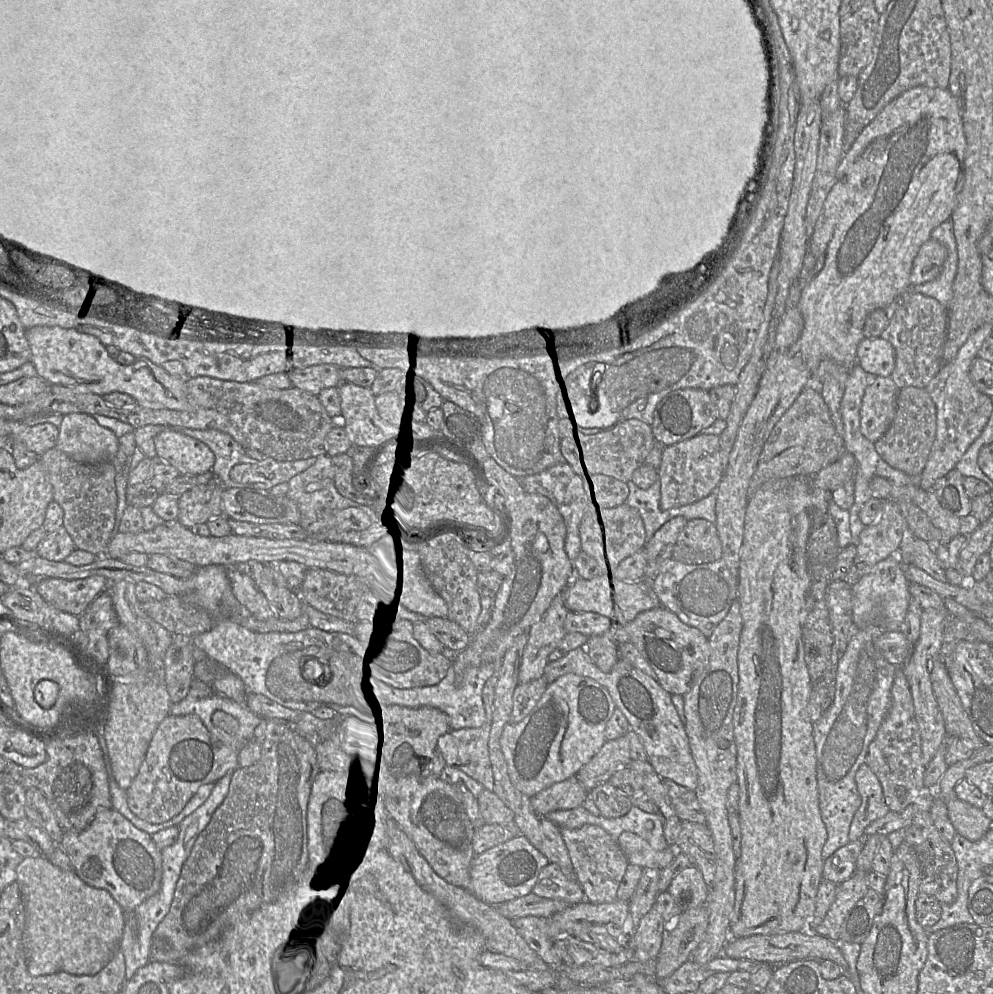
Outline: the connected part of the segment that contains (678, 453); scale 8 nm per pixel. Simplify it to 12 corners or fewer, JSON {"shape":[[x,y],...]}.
{"shape":[[720,436],[665,447],[661,510],[698,502],[724,473]]}

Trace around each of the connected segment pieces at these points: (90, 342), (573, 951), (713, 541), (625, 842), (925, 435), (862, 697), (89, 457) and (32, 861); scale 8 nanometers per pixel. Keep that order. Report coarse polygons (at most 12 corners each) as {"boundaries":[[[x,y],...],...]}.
{"boundaries":[[[25,331],[49,383],[152,408],[192,409],[187,379],[145,357],[122,365],[101,341]],[[573,935],[554,940],[570,966],[616,967],[634,959],[629,942],[613,953]],[[688,521],[672,558],[693,565],[722,558],[716,525]],[[629,831],[618,843],[628,862],[662,870],[677,853],[655,850],[647,840]],[[924,388],[897,394],[894,420],[875,442],[891,467],[923,471],[937,431]],[[854,626],[813,723],[823,860],[850,842],[855,775],[898,667]],[[93,415],[63,416],[55,448],[77,462],[114,459],[119,438]],[[42,855],[16,875],[29,974],[99,973],[127,918]]]}

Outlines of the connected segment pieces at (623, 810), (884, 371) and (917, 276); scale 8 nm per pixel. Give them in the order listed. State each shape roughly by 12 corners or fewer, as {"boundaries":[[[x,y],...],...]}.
{"boundaries":[[[610,781],[590,791],[605,818],[629,812],[633,798]],[[882,337],[864,338],[857,363],[889,377],[896,353]],[[930,238],[913,260],[910,288],[934,280],[947,249]]]}

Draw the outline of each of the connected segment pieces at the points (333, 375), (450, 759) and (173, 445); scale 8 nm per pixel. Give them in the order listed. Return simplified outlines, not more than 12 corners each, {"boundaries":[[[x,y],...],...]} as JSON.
{"boundaries":[[[318,365],[288,374],[293,387],[318,396],[342,384],[341,369]],[[491,721],[451,729],[437,748],[446,764],[493,791]],[[176,429],[155,438],[157,456],[181,474],[212,471],[215,454]]]}

